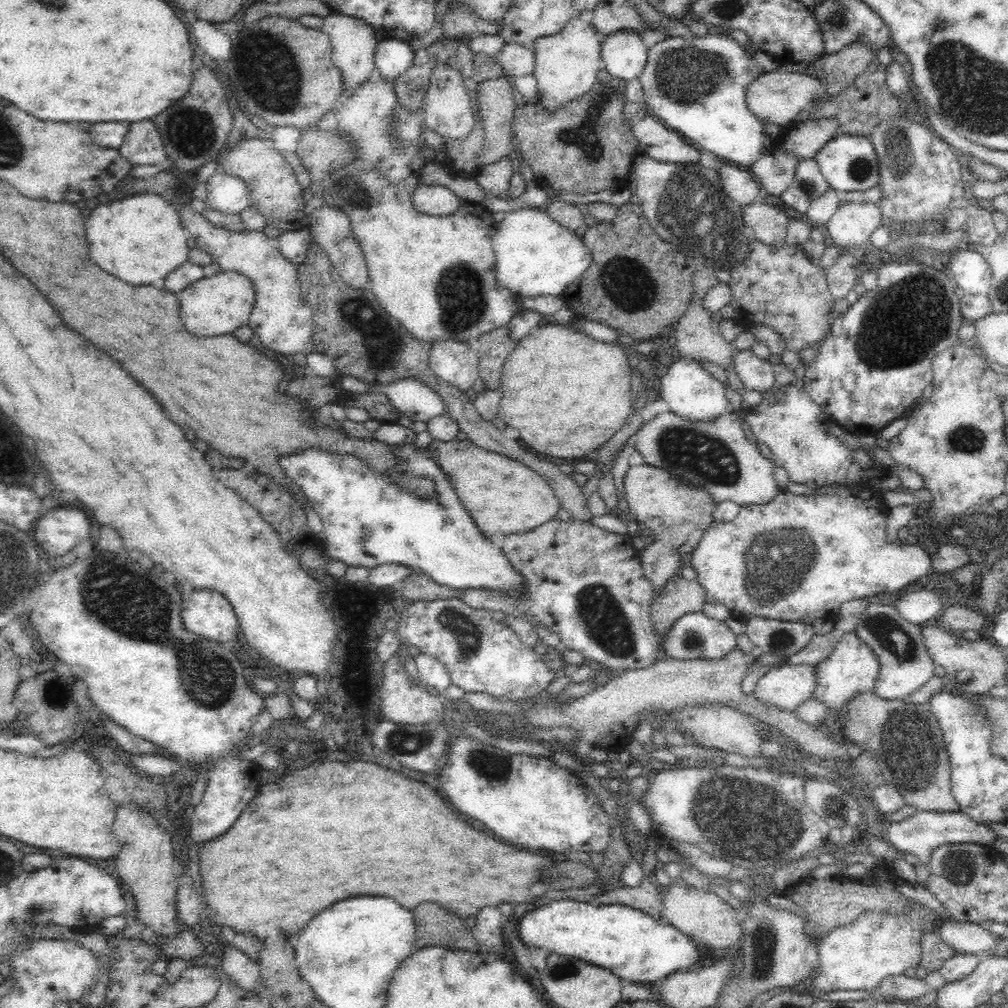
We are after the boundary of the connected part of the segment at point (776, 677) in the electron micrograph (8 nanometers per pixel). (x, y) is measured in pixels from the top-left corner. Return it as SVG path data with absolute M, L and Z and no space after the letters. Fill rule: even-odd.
M814 665L773 666L755 684L752 697L780 711L794 711L812 696L816 688Z

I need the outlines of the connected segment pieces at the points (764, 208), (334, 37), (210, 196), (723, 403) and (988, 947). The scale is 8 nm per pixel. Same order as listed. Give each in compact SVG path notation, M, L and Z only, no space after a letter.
M755 202L743 209L743 219L746 226L752 228L755 238L764 245L781 247L787 237L789 218L772 204L756 204Z
M334 10L323 20L323 25L320 29L331 39L331 59L336 65L336 68L342 73L342 89L344 89L343 98L340 101L340 103L342 103L344 98L348 98L351 92L355 91L355 88L367 83L370 78L375 78L374 54L377 39L375 38L374 32L378 30L374 30L374 27L370 27L370 25L366 24L362 19L353 19Z
M219 170L208 180L205 203L224 214L239 214L250 207L248 188L242 179Z
M684 358L672 363L665 376L660 377L660 396L670 404L670 411L690 421L710 421L726 413L729 400L720 380L704 368L702 362Z
M970 920L939 922L940 937L956 953L994 954L999 937Z

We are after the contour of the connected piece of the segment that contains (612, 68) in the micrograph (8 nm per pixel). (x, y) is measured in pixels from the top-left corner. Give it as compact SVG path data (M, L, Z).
M618 31L601 44L601 62L608 74L626 83L638 79L646 64L647 49L642 38L630 31Z

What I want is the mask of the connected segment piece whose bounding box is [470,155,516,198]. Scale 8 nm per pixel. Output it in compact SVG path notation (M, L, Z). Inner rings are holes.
M504 156L496 162L481 165L478 172L471 174L480 187L484 188L490 195L504 198L509 190L509 180L512 173L516 172L515 161L511 156Z

